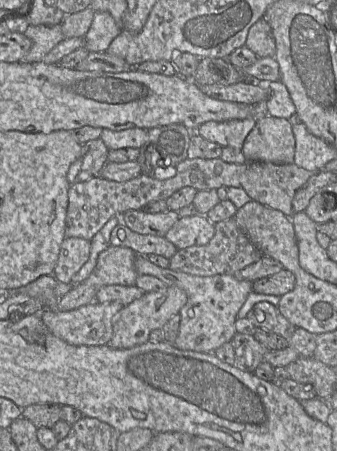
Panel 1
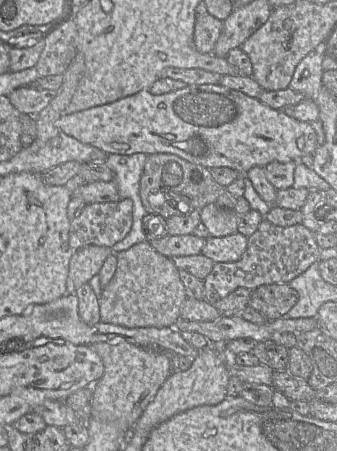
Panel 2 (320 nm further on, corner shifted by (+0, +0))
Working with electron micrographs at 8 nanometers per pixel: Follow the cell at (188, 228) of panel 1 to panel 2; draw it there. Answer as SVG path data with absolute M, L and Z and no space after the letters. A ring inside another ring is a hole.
M236 232L224 237L210 236L205 240L201 254L215 263L238 261L247 248L248 237Z

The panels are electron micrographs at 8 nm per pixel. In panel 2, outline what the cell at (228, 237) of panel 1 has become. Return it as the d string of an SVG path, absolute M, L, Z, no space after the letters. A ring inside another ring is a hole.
M264 218L258 229L248 237L247 248L236 262L215 263L204 279L204 300L214 304L237 288L255 290L262 285L289 283L320 259L315 233L302 223L289 227L277 226Z

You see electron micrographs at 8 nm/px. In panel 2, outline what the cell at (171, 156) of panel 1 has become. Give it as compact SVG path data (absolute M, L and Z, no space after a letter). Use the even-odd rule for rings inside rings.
M155 153L147 155L147 160L140 179L140 198L149 214L157 214L165 219L181 215L181 207L167 193L170 188L174 193L185 198L185 203L191 203L194 209L201 210L204 206L215 203L224 189L212 177L210 169L191 163L175 154Z

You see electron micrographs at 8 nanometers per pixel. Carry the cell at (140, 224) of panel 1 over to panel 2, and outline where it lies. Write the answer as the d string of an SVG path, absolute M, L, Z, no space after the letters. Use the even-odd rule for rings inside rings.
M194 234L165 235L161 238L148 239L151 246L160 254L173 258L201 254L205 240Z

